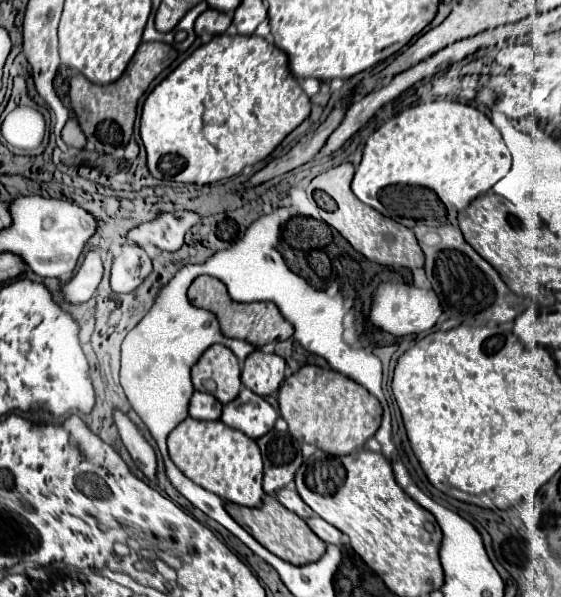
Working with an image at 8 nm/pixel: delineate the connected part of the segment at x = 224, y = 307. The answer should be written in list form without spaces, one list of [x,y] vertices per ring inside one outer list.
[[[199,276],[193,280],[193,284],[189,286],[189,302],[197,308],[205,308],[209,312],[213,312],[221,324],[221,332],[227,338],[239,338],[239,340],[247,340],[249,344],[253,344],[255,348],[261,348],[263,344],[269,342],[281,342],[287,340],[293,334],[293,326],[281,316],[279,308],[273,302],[255,302],[255,304],[235,304],[231,302],[227,288],[223,282],[211,278],[211,276]]]

